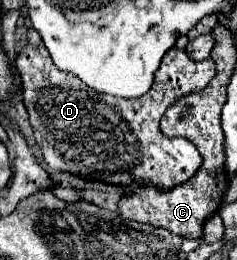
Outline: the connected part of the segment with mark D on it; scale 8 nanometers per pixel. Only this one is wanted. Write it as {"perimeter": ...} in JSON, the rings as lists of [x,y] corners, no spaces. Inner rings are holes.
{"perimeter":[[[27,45],[17,55],[17,71],[23,83],[23,101],[35,139],[51,169],[69,171],[91,181],[105,181],[125,189],[157,187],[169,191],[189,177],[201,165],[201,155],[185,137],[165,137],[159,121],[177,99],[201,91],[215,75],[213,59],[193,61],[185,49],[173,47],[165,53],[155,73],[153,87],[139,99],[103,95],[89,89],[81,79],[57,69],[49,51],[39,45]]]}

